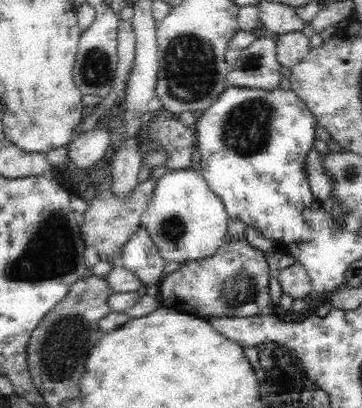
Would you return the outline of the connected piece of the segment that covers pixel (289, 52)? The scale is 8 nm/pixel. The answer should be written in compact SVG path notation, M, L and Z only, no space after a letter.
M309 30L280 34L275 47L277 62L288 71L293 68L311 50L309 46L310 37L311 32Z

